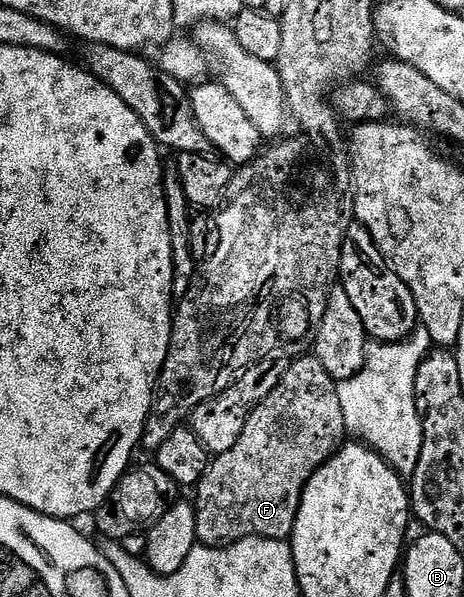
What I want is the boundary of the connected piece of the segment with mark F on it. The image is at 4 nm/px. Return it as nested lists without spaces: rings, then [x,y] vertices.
[[[303,355],[292,360],[285,375],[273,387],[269,395],[249,415],[241,439],[229,447],[229,451],[218,454],[208,464],[205,475],[194,490],[195,518],[197,519],[197,541],[200,545],[210,545],[221,549],[241,539],[268,537],[287,541],[295,530],[295,520],[301,507],[303,489],[313,479],[313,475],[339,452],[348,436],[345,411],[341,411],[339,386],[325,371],[325,367],[314,355]]]

